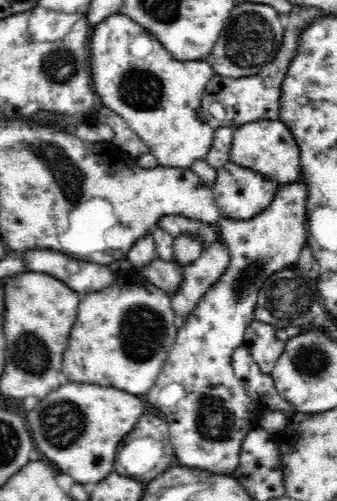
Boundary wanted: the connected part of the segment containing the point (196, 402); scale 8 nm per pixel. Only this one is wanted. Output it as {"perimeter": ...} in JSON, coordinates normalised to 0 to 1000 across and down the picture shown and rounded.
{"perimeter":[[[884,357],[831,373],[810,401],[754,435],[647,435],[653,479],[682,501],[671,547],[602,591],[567,629],[531,645],[519,685],[504,695],[463,764],[433,790],[433,798],[469,814],[499,842],[499,882],[540,930],[682,950],[706,934],[724,870],[745,858],[772,854],[774,812],[760,808],[697,750],[685,711],[706,691],[721,691],[736,643],[757,639],[751,623],[780,563],[813,543],[869,535],[896,495],[917,485],[908,463],[908,395],[908,369]]]}

